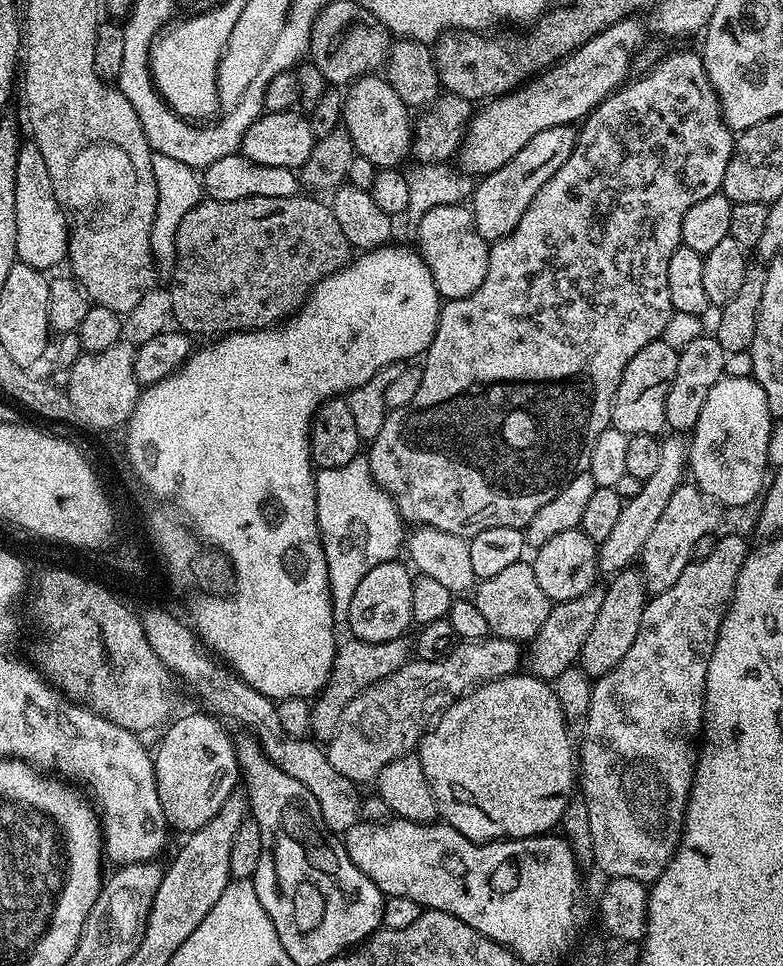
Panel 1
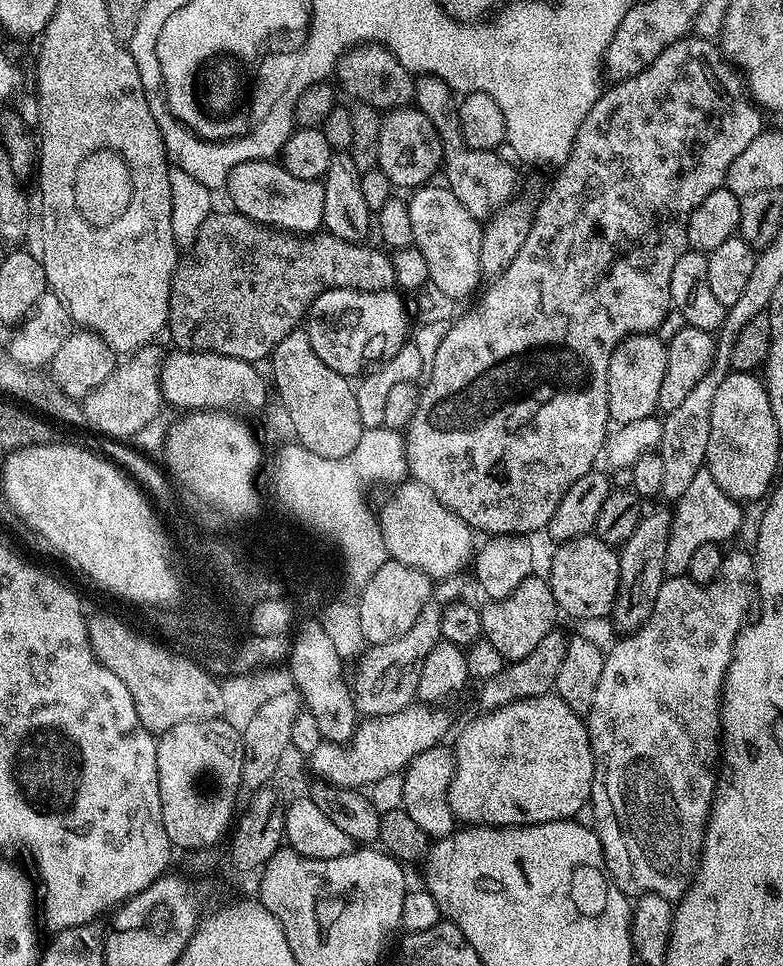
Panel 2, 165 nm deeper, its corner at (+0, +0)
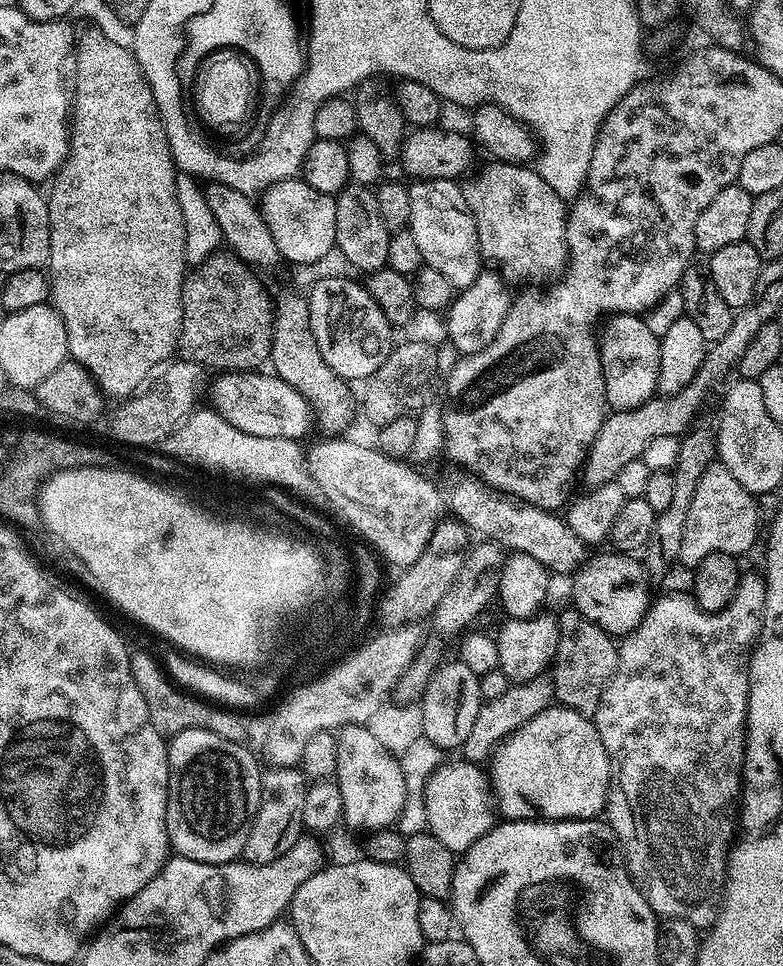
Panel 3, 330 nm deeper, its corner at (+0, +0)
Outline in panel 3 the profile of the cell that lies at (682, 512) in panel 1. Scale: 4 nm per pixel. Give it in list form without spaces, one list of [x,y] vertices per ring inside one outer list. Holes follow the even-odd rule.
[[[719,462],[712,464],[698,478],[698,490],[690,502],[690,514],[686,514],[686,530],[682,530],[682,550],[679,563],[695,566],[706,558],[706,554],[730,554],[740,558],[751,553],[754,542],[761,535],[760,506],[757,497],[726,470]]]

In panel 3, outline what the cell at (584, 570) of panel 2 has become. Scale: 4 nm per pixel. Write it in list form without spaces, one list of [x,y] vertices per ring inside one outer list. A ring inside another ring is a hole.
[[[593,555],[576,570],[571,577],[571,607],[581,612],[590,622],[597,624],[609,636],[623,638],[639,626],[648,612],[648,580],[644,577],[645,565],[641,561],[640,565],[635,555],[611,555]]]

